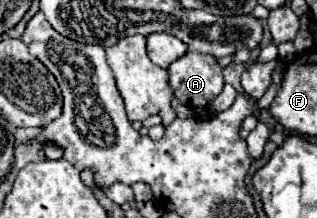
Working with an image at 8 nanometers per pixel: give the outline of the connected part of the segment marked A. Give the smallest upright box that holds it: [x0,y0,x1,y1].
[168,52,224,108]

